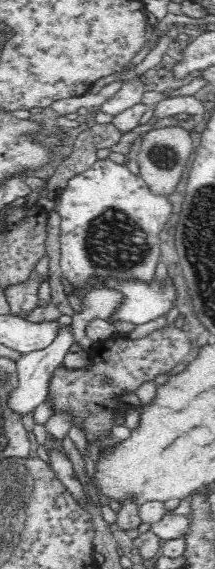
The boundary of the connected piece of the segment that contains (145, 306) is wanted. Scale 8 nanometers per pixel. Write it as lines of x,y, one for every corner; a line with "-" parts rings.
91,275
82,285
72,285
72,294
74,294
80,301
87,298
87,294
97,288
97,286
106,286
110,290
118,292
122,299
116,309
112,312
108,318
108,322
111,325
114,323
129,323
136,327
148,322
155,321
159,318
165,317
169,310
175,305
177,298
177,288
173,283
173,278
167,275
164,280
157,280
157,278
145,281
145,279
139,279
133,277
130,279
121,279
119,277
109,277
103,275

